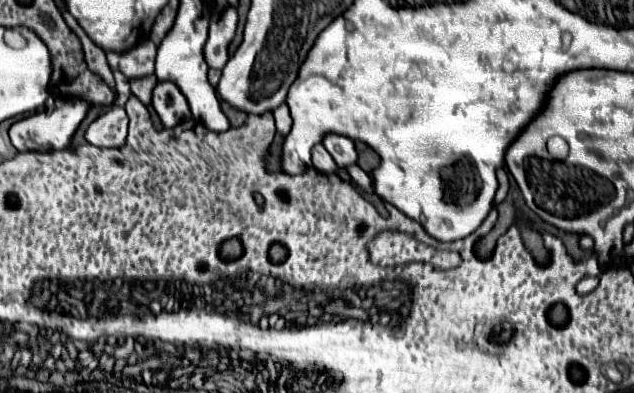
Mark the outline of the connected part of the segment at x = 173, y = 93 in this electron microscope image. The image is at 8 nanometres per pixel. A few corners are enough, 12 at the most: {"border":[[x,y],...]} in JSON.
{"border":[[157,82],[151,104],[165,128],[191,118],[183,92]]}

